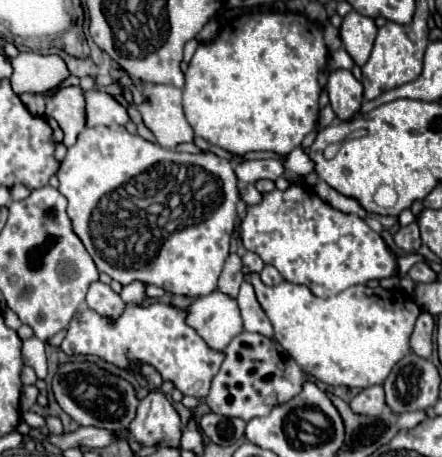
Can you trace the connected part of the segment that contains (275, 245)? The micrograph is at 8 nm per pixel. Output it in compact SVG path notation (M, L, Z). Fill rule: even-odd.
M292 185L286 191L274 189L270 193L264 193L260 205L248 207L246 219L240 225L240 239L244 247L252 253L258 253L266 265L274 265L288 283L318 287L320 297L336 295L352 285L366 283L370 279L384 279L398 275L396 257L388 251L380 233L372 231L358 215L342 213L324 203L314 191L302 189L298 185Z

